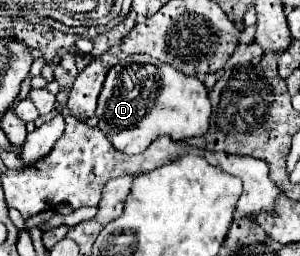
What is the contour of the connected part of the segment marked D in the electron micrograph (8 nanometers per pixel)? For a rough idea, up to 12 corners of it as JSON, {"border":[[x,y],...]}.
{"border":[[135,54],[109,70],[95,116],[115,150],[203,136],[197,76]]}

